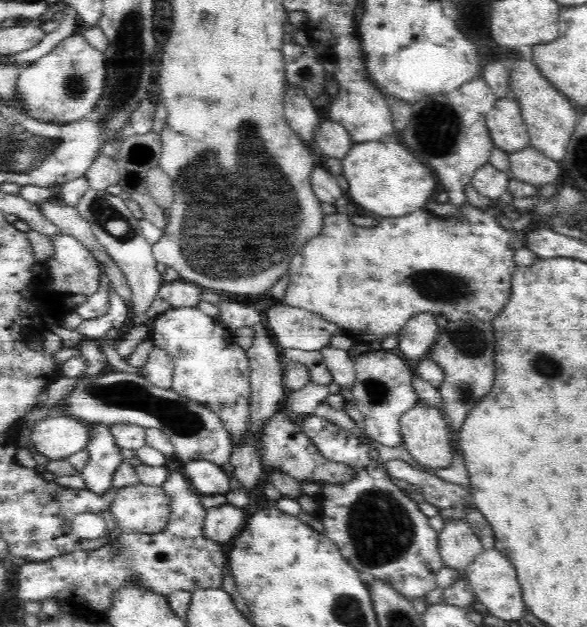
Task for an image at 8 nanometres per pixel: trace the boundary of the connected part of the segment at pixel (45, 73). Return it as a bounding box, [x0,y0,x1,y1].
[16,32,106,124]

